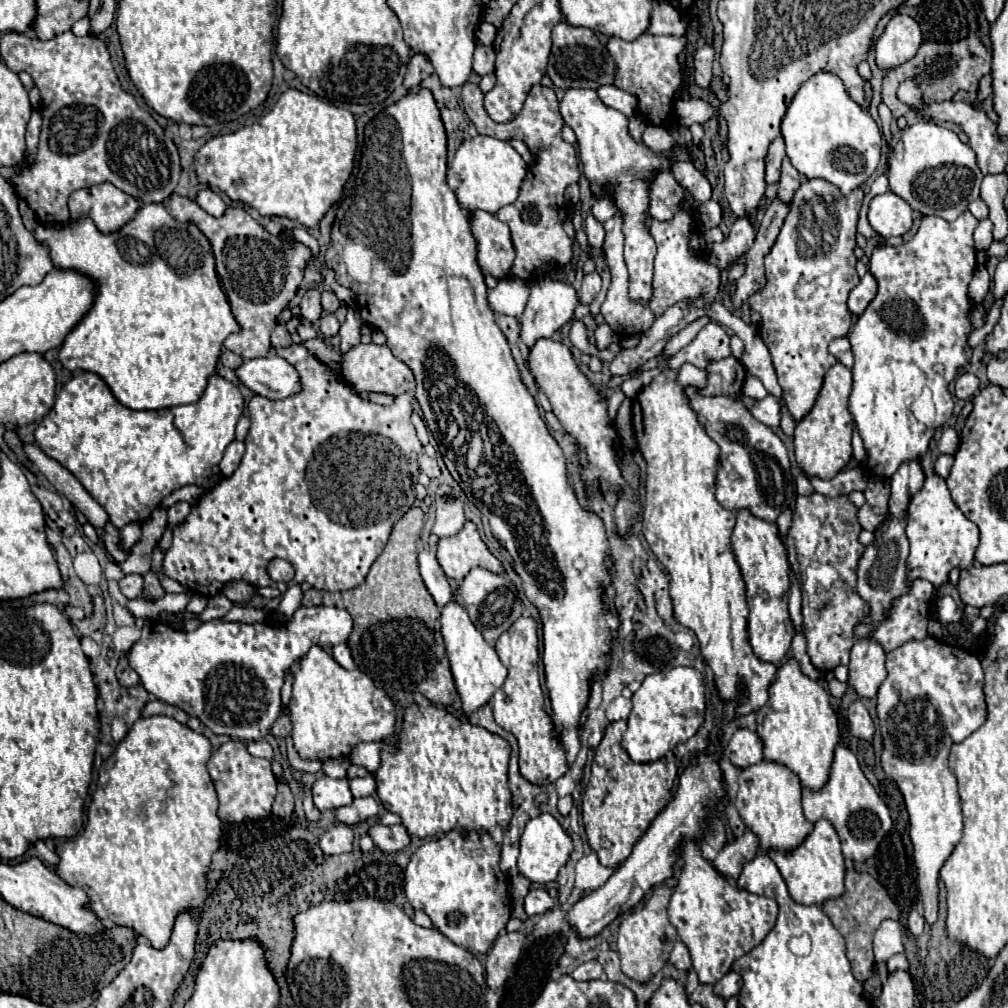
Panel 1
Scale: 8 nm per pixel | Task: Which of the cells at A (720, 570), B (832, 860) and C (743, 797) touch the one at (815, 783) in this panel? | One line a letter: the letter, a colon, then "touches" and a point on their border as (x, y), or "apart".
A: touches (768, 688)
B: apart
C: touches (787, 769)

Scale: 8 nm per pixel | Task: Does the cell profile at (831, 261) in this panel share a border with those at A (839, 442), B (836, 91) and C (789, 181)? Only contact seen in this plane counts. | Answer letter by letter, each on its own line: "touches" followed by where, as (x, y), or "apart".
A: touches (817, 393)
B: touches (835, 185)
C: touches (795, 192)

